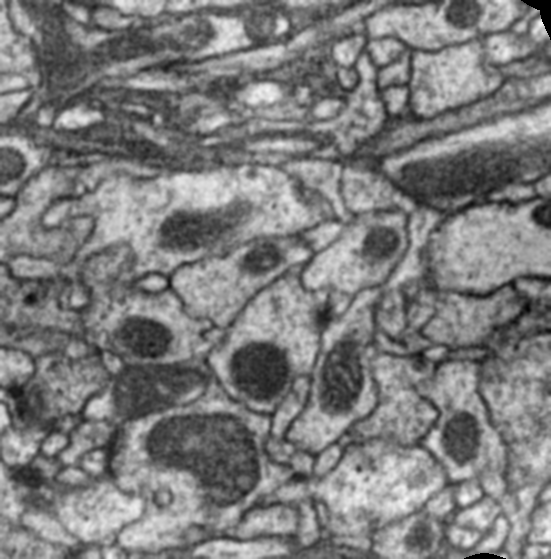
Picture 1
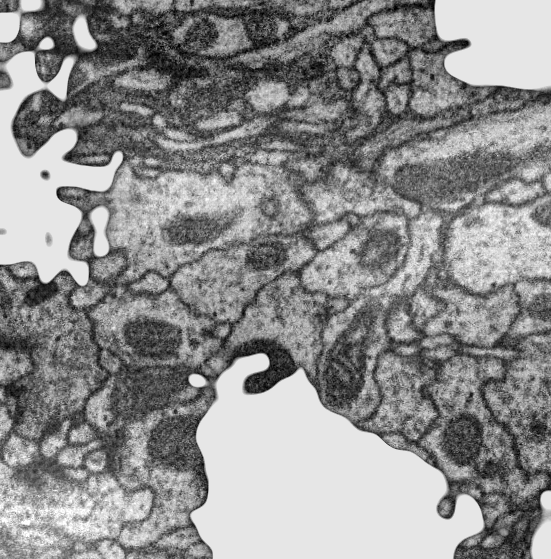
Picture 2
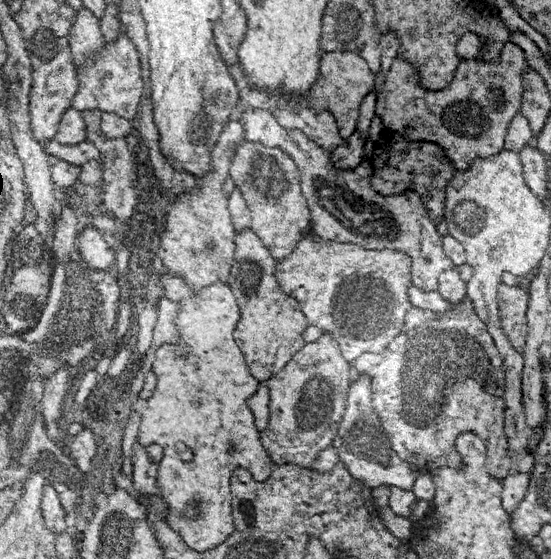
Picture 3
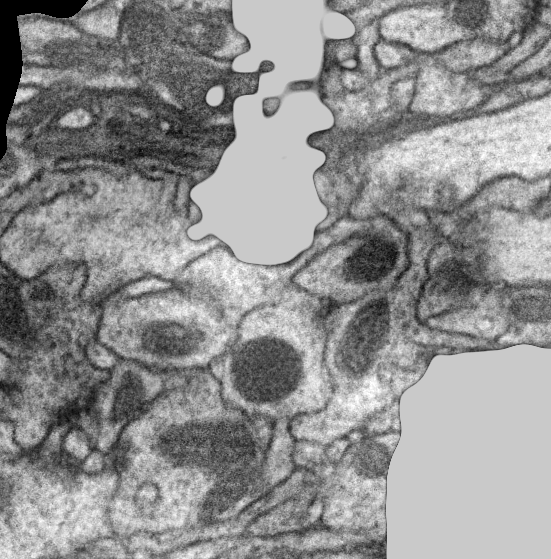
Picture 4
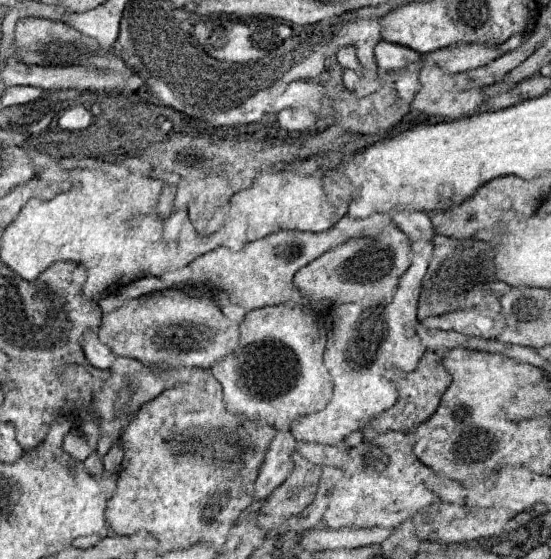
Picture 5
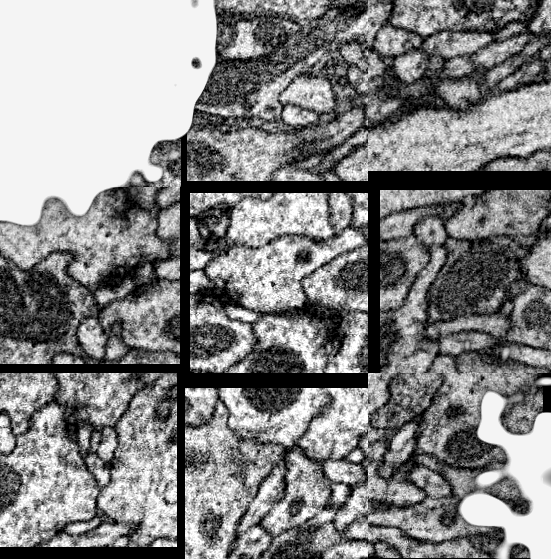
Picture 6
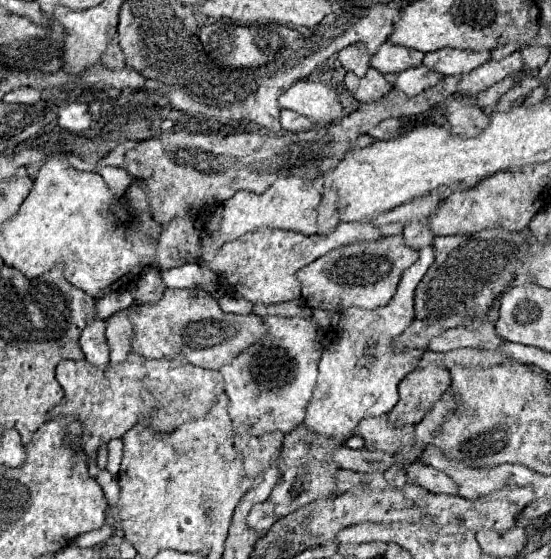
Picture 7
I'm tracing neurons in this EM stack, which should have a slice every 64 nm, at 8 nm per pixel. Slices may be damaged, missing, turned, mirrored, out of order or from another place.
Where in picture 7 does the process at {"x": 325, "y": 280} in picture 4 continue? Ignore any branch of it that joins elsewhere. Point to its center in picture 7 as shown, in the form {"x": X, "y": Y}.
{"x": 365, "y": 276}

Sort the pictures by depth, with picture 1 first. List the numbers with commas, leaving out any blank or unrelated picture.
1, 2, 3, 4, 5, 6, 7

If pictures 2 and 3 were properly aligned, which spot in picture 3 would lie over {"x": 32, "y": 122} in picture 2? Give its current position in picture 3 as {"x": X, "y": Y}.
{"x": 80, "y": 493}

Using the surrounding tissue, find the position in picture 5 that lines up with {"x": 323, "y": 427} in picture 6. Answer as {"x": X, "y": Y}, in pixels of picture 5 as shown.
{"x": 322, "y": 413}

